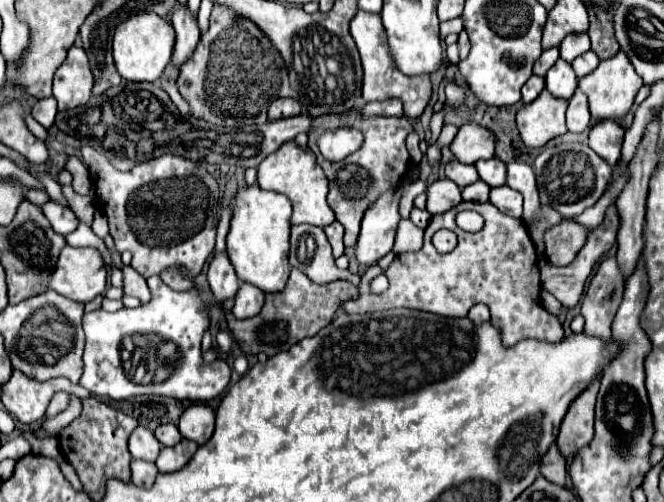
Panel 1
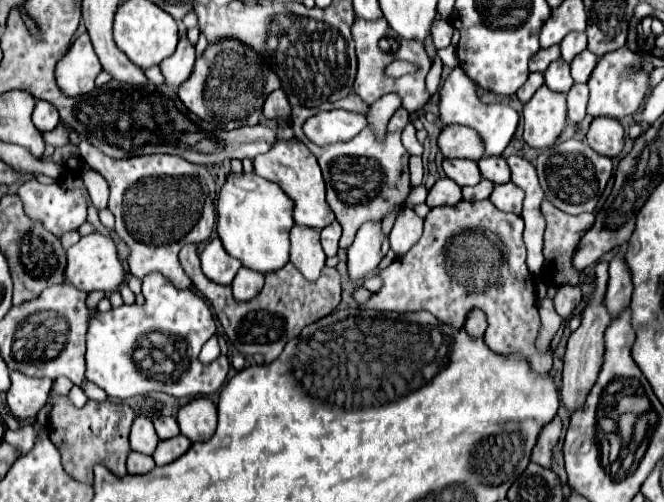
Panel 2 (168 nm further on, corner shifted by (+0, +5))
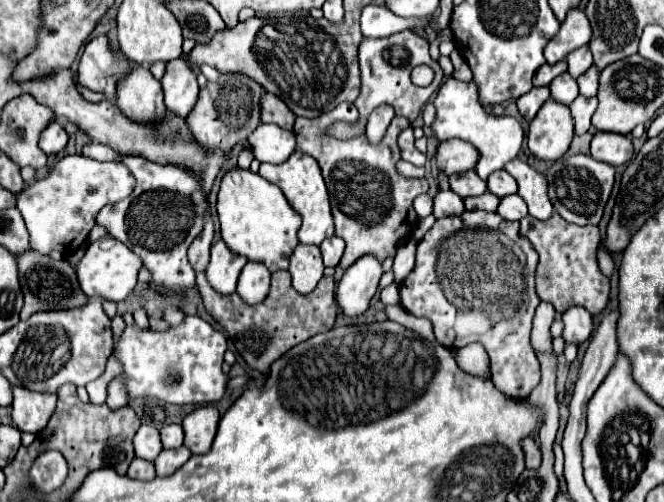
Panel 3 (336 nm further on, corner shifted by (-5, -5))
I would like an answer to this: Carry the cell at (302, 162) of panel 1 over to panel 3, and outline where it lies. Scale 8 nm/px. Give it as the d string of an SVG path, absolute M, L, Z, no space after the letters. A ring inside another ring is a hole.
M295 151L287 161L279 163L279 165L261 163L259 175L263 179L271 181L273 185L277 185L283 191L283 195L287 197L287 201L291 203L291 207L303 217L303 225L299 229L299 241L301 243L321 245L323 239L327 239L327 237L331 237L335 233L331 207L329 207L329 193L327 193L323 177L321 177L319 165L315 163L315 159L311 155L303 155L303 153Z

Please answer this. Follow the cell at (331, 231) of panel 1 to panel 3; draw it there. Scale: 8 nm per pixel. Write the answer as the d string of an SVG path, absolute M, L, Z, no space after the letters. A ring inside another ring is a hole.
M337 235L325 239L321 243L321 255L323 255L323 263L325 267L337 267L337 263L341 261L341 255L343 255L343 249L345 249L345 241Z

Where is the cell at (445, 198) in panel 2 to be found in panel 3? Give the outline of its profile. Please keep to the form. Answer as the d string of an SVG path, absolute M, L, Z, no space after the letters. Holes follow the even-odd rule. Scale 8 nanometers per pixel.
M451 189L449 191L439 191L435 195L435 205L433 205L433 215L437 219L441 217L451 217L451 215L461 215L465 211L465 205L463 205L463 199L453 193Z

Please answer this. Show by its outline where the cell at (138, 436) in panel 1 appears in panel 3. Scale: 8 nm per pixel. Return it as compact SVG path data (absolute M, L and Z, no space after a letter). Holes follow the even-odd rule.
M141 425L133 439L133 445L135 445L135 455L145 461L155 461L163 449L159 431L153 425Z

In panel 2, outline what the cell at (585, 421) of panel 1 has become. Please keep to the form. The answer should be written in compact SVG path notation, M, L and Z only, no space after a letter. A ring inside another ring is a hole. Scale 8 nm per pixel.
M598 261L594 267L596 279L594 279L594 293L592 299L588 301L588 307L582 313L582 325L570 335L568 339L568 349L564 355L564 381L562 381L562 403L566 411L578 411L586 395L590 393L590 387L594 385L602 361L604 361L604 331L610 325L610 315L604 307L604 293L606 293L606 283L608 283L608 261Z

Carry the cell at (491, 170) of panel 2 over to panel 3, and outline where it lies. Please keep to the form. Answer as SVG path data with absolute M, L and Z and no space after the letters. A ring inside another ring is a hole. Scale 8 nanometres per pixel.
M495 171L487 179L487 189L491 189L497 197L505 197L505 195L517 193L517 183L507 171Z

